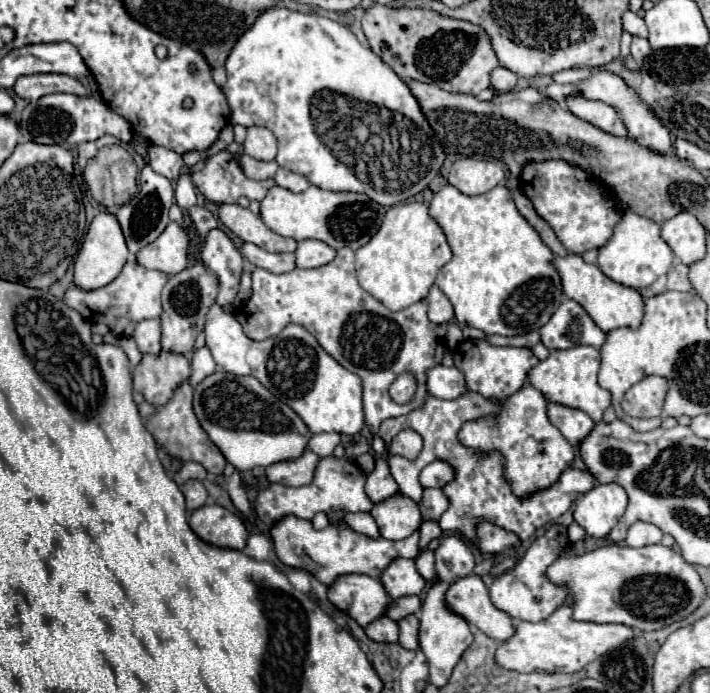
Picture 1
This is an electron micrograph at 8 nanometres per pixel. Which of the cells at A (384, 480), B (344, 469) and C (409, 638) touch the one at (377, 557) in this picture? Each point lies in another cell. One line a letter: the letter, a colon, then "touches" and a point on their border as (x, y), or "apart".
A: apart
B: touches (289, 514)
C: apart

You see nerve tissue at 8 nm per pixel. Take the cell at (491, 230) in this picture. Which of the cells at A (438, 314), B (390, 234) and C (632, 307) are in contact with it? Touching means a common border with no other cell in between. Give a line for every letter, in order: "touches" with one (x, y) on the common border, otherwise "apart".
A: touches (447, 298)
B: touches (445, 238)
C: touches (559, 276)

